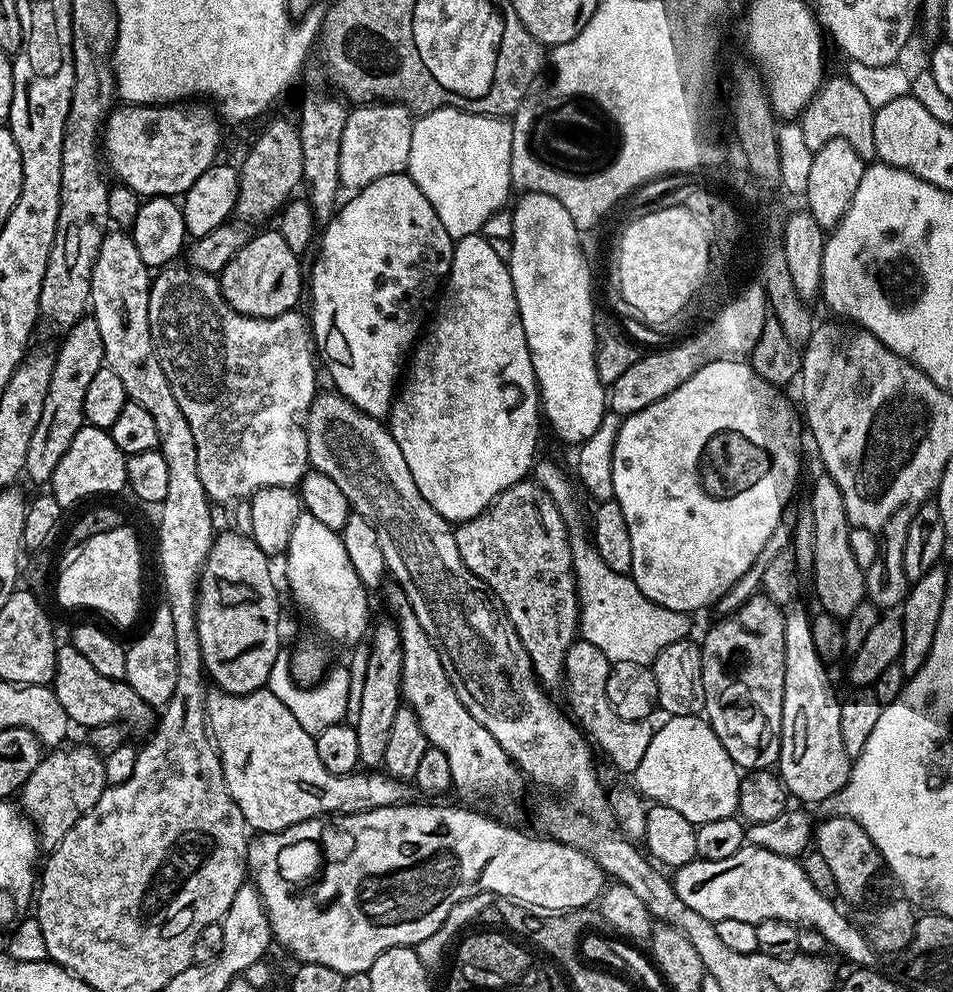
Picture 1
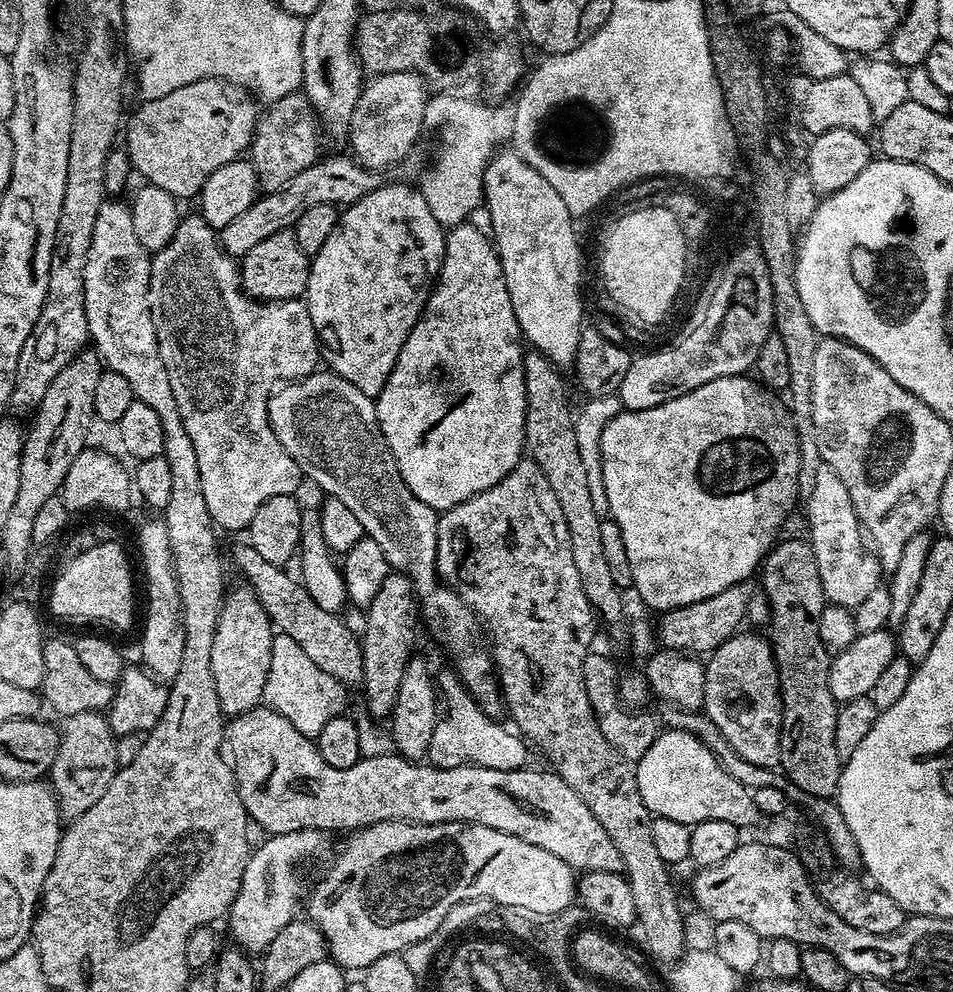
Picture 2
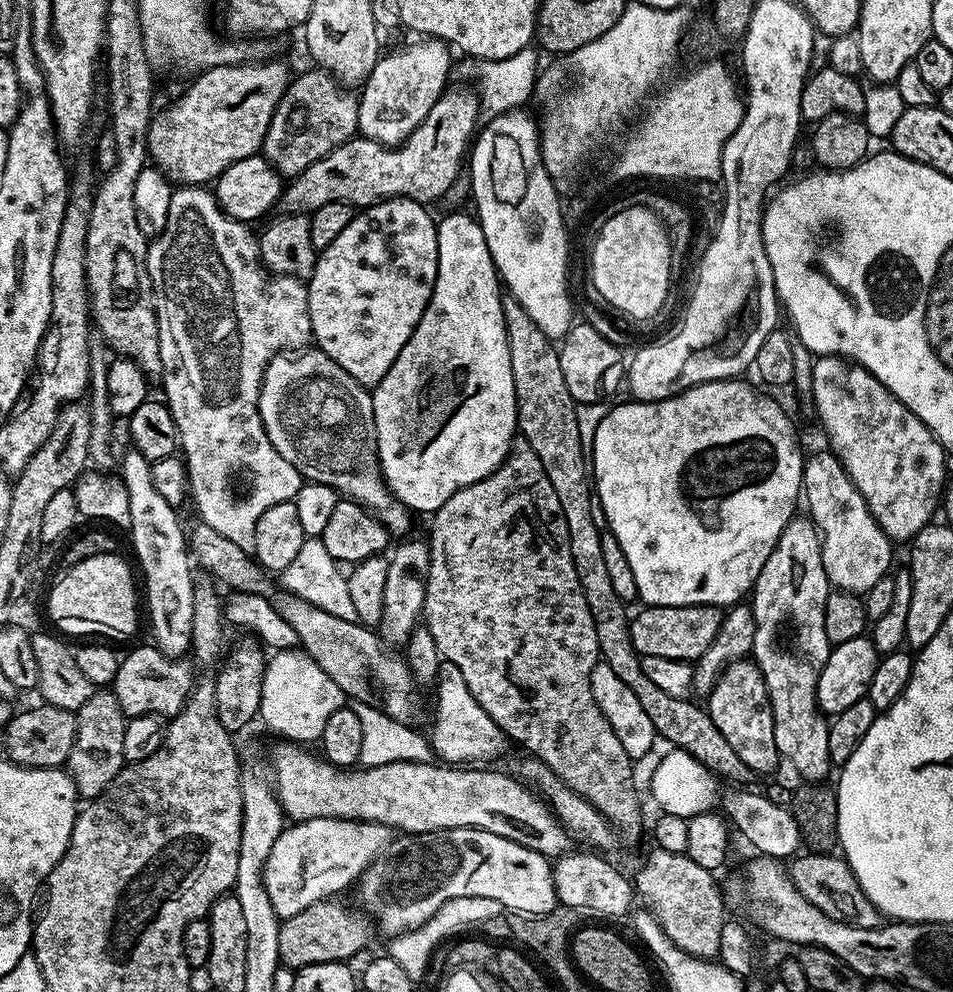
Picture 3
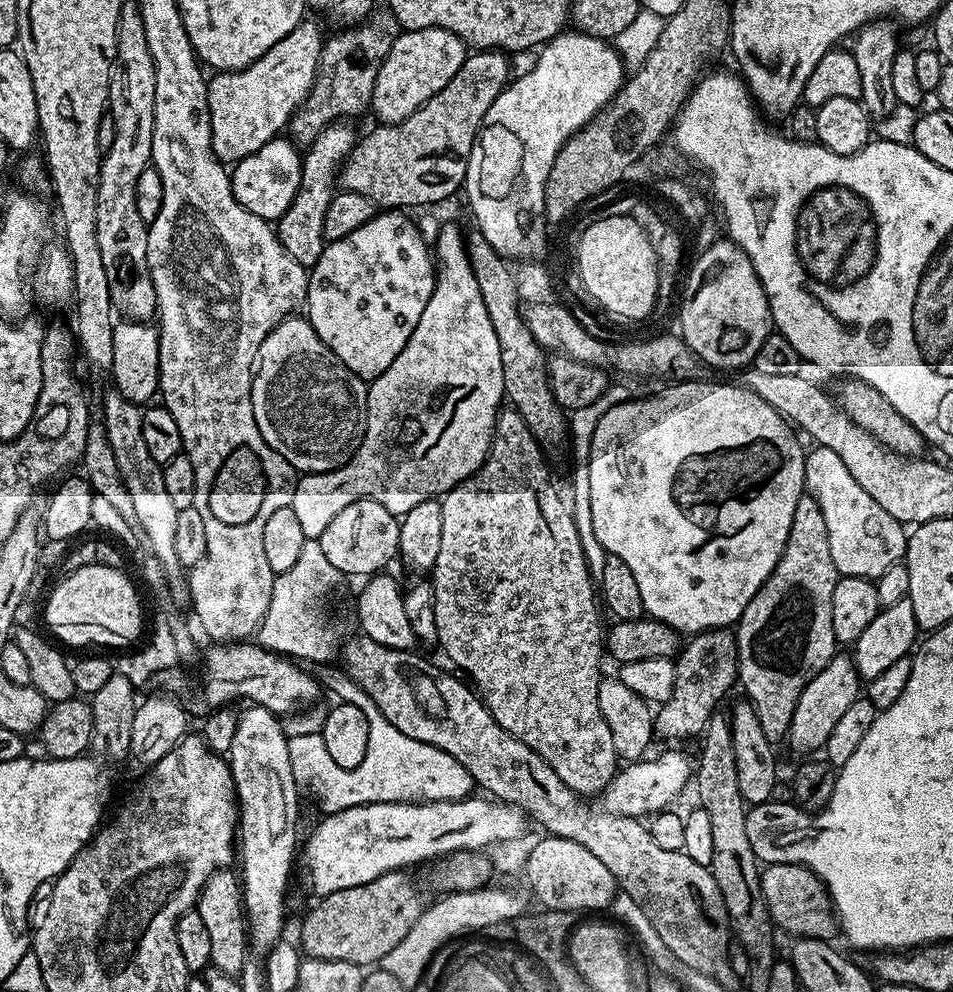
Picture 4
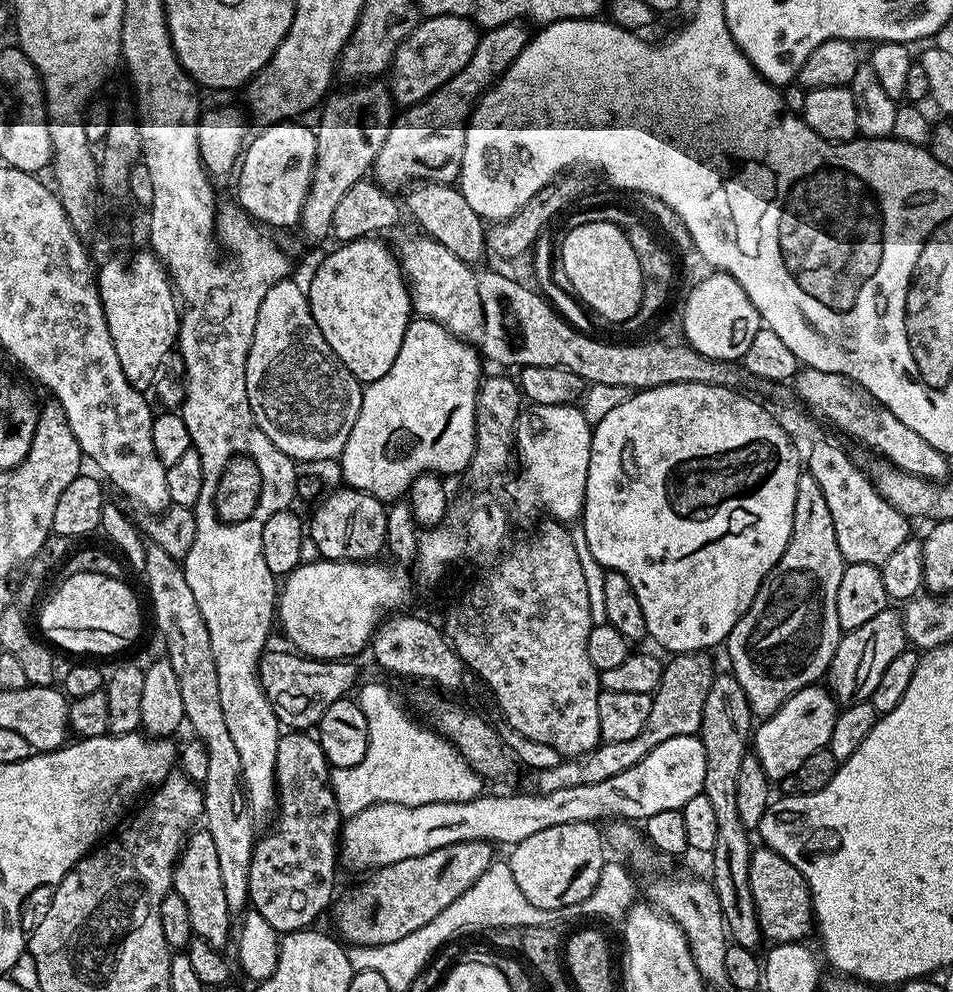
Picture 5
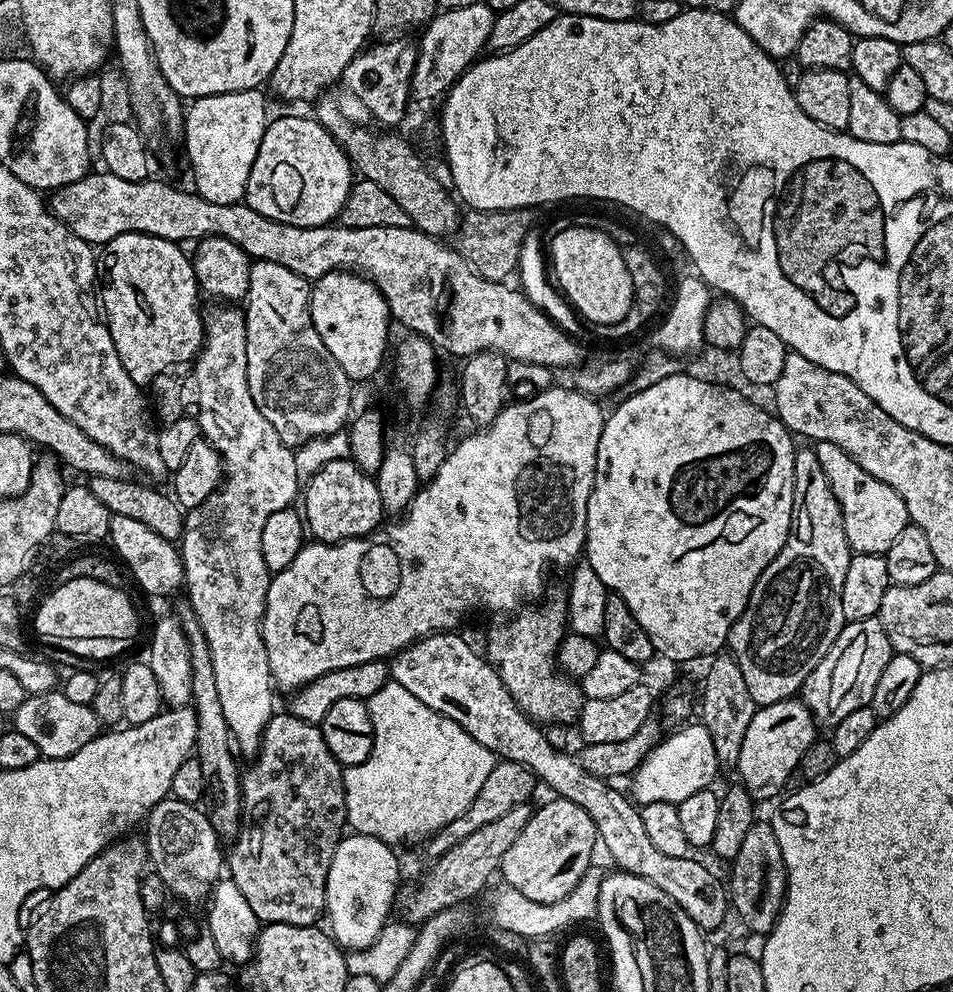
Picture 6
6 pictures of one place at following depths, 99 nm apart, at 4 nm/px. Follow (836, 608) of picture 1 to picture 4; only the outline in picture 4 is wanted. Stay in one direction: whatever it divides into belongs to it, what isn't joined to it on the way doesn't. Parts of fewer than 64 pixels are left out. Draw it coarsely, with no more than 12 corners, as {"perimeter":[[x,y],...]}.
{"perimeter":[[834,450],[804,458],[840,576],[876,579],[909,533]]}

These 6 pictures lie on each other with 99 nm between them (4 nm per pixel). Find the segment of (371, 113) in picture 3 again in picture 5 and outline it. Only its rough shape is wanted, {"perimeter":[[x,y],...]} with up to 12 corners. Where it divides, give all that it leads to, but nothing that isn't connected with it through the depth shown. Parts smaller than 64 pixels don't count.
{"perimeter":[[429,16],[392,57],[397,105],[419,104],[474,54],[478,29]]}

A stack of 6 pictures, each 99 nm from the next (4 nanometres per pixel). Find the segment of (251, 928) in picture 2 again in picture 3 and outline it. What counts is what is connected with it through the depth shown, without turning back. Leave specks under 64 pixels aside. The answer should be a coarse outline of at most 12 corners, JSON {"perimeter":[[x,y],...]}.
{"perimeter":[[292,822],[266,858],[287,918],[339,897],[390,843],[384,824]]}

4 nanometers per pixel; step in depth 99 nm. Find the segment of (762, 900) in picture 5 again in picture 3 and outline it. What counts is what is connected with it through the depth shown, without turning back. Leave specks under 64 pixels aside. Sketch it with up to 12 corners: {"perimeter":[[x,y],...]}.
{"perimeter":[[797,855],[794,886],[822,914],[855,928],[881,927],[847,860]]}

